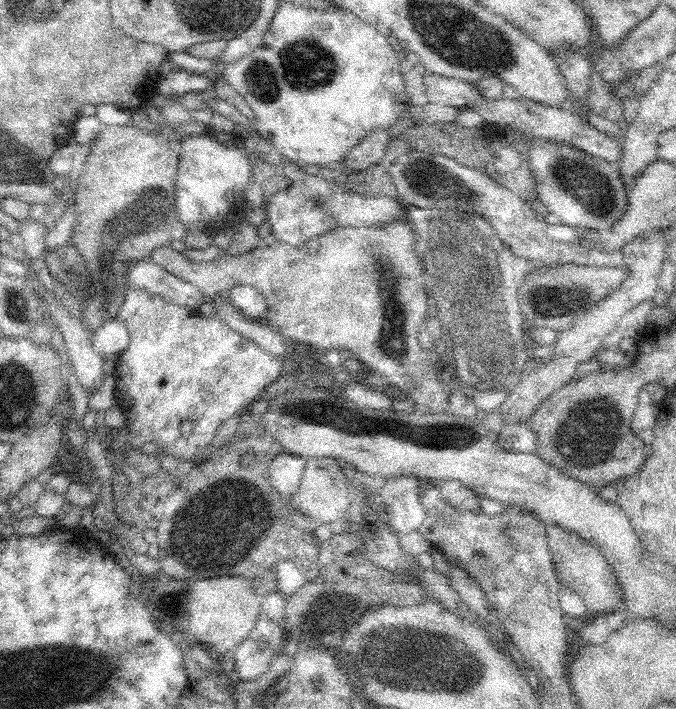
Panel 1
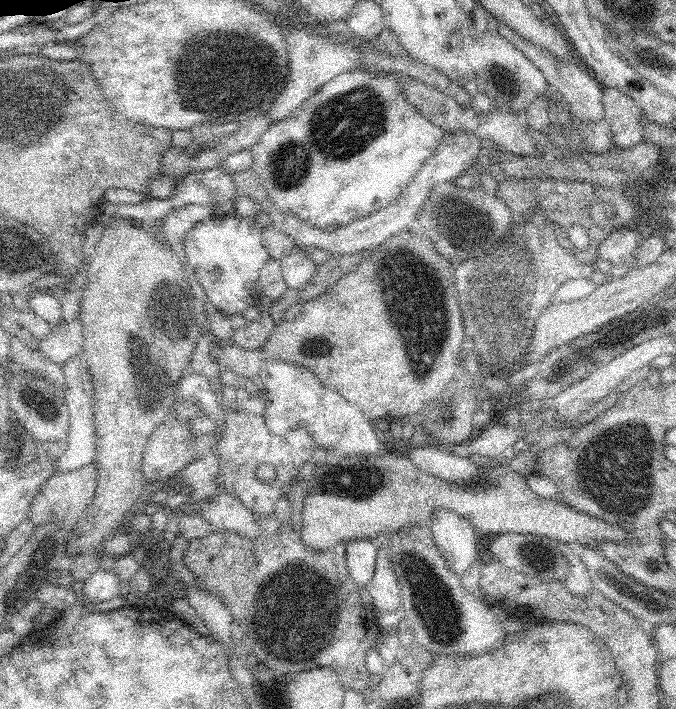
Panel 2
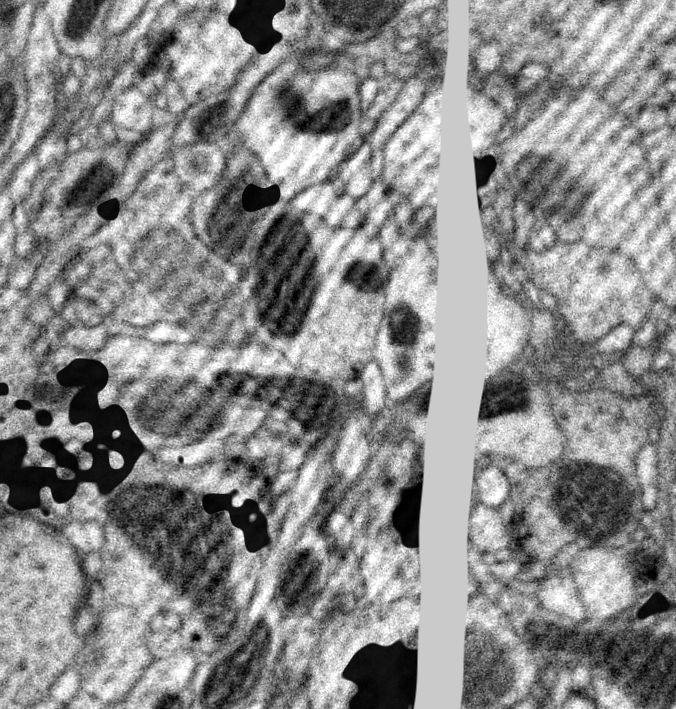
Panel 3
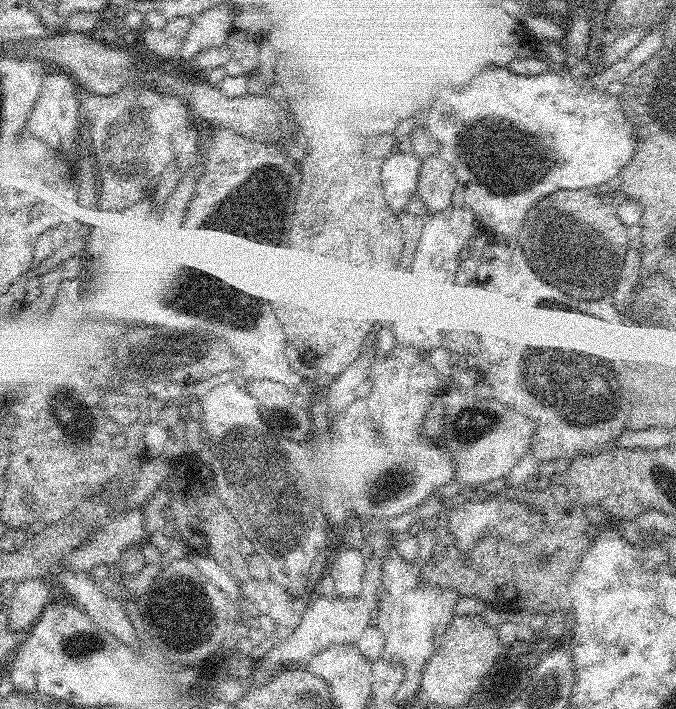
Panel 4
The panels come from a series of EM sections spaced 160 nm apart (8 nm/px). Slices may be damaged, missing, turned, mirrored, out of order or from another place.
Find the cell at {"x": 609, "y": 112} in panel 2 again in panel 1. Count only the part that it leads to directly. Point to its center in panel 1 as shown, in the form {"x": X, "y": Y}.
{"x": 656, "y": 38}

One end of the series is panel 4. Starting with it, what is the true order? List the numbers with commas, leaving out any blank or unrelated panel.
4, 3, 2, 1

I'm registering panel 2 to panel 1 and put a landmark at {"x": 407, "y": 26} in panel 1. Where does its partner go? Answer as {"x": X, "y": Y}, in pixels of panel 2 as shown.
{"x": 461, "y": 62}

